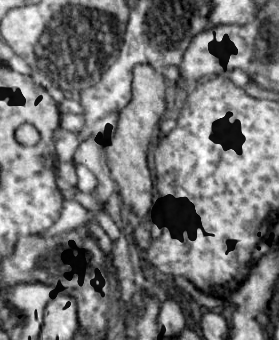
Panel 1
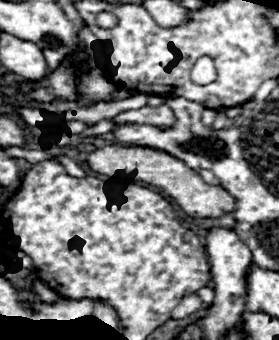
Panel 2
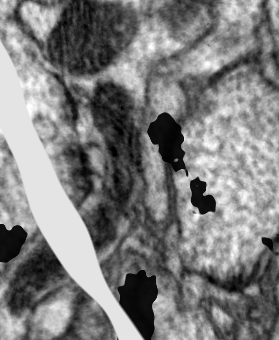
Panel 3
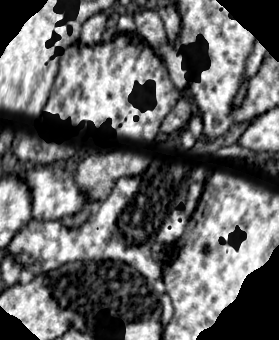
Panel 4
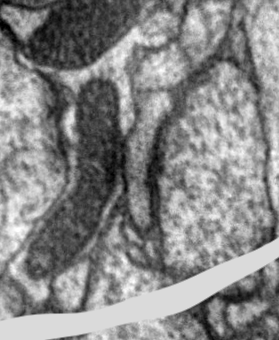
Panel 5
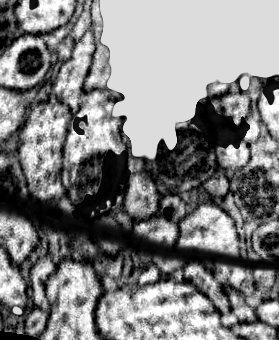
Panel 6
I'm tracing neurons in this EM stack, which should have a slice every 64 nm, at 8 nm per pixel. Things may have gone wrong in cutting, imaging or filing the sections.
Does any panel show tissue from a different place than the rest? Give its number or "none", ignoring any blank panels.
6

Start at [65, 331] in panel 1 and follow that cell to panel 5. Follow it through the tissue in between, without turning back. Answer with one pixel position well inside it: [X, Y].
[71, 286]

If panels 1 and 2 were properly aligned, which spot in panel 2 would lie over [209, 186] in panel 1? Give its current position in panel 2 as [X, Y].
[105, 233]

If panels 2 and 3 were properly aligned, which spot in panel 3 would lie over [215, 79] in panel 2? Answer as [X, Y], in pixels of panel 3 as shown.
[44, 115]

